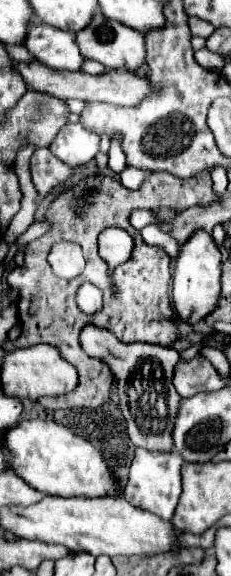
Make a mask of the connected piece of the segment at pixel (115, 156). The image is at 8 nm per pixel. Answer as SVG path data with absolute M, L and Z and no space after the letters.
M120 136L112 138L112 146L110 146L110 162L108 162L108 168L114 172L114 176L120 176L122 170L126 168L126 156L120 148Z

